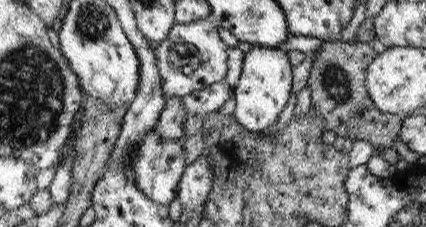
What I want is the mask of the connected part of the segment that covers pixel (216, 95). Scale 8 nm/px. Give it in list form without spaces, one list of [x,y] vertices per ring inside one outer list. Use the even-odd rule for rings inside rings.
[[[216,83],[214,86],[206,87],[206,90],[194,92],[192,95],[184,96],[184,103],[188,109],[188,118],[196,115],[208,116],[226,103],[226,100],[234,95],[234,91],[228,88],[226,83]]]

